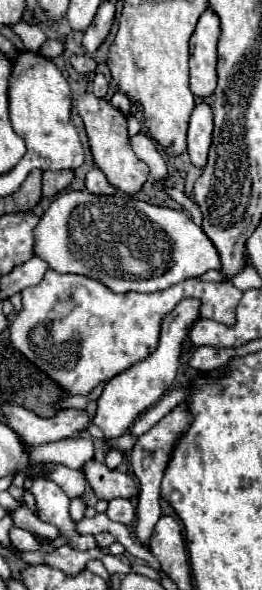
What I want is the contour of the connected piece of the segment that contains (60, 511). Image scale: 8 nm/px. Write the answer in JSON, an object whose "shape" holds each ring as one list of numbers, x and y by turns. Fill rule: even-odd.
{"shape":[[35,479,31,493,37,499,39,519,51,523,61,529,61,535,69,541,69,545,77,551,87,551,95,547,93,535,77,535,75,523,69,517,69,497,61,491,59,485,45,479]]}

